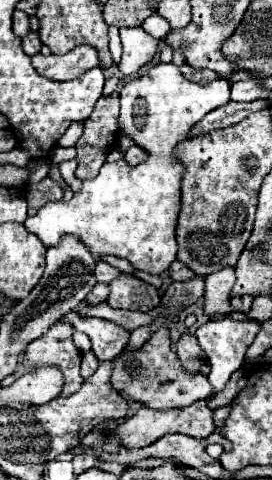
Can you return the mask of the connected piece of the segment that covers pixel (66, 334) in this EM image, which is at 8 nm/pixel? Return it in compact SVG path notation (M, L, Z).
M58 321L48 329L46 335L38 337L26 347L24 365L26 367L40 367L40 365L58 365L64 371L66 383L62 395L72 395L82 385L80 375L80 351L72 343L74 329L66 321Z

